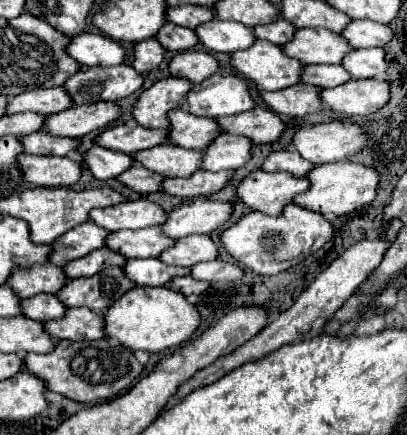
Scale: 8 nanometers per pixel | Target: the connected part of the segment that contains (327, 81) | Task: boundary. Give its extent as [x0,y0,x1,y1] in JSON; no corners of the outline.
[302,65,352,89]

